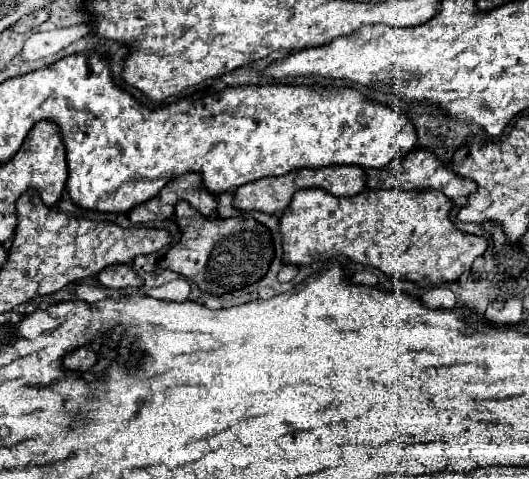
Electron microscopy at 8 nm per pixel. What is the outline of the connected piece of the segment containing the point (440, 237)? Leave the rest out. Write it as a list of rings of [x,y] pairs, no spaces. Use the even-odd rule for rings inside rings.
[[[308,188],[298,190],[280,218],[280,232],[282,232],[282,248],[284,248],[284,262],[304,266],[314,262],[316,258],[332,258],[332,256],[348,256],[354,262],[378,268],[383,273],[396,279],[408,279],[418,284],[450,284],[456,282],[466,264],[472,264],[478,256],[484,254],[488,242],[482,236],[460,232],[454,222],[450,220],[452,200],[448,200],[438,190],[362,190],[356,196],[338,198],[322,188]]]

